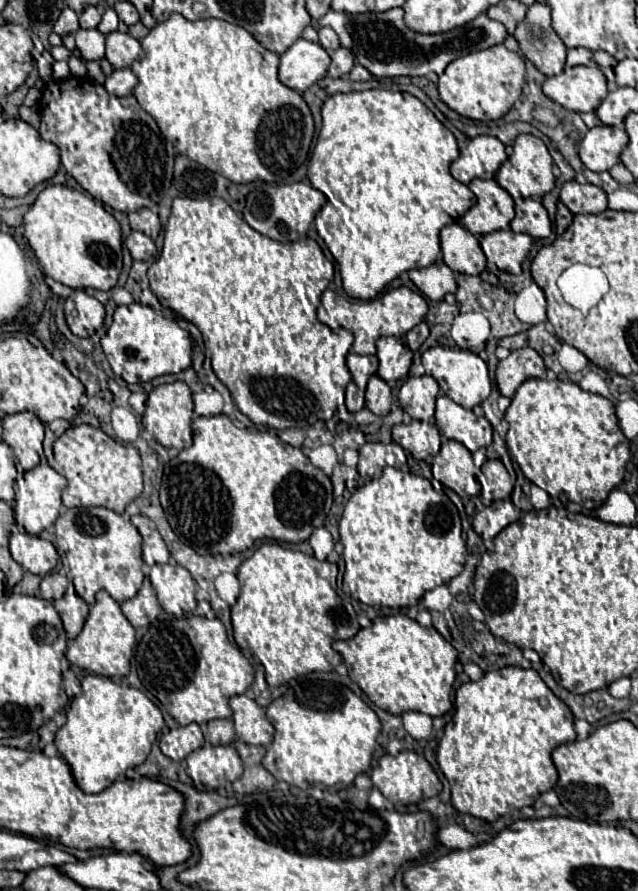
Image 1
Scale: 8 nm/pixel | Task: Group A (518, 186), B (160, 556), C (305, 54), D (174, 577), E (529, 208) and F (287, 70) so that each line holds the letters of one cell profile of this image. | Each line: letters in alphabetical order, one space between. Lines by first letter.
A
B
C F
D
E

